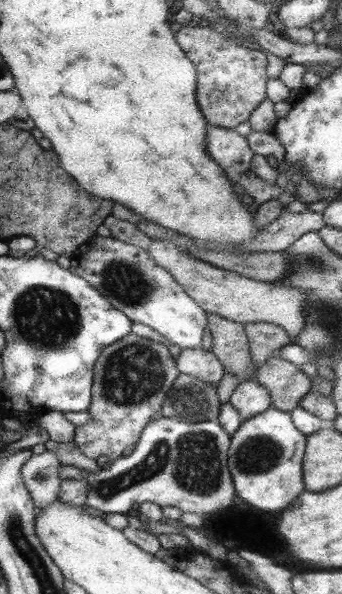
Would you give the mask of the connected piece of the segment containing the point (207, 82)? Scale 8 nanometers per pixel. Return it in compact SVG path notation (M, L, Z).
M182 26L177 31L176 38L185 57L192 60L193 65L195 65L195 100L197 100L201 114L204 115L205 122L209 123L211 127L231 129L239 126L240 123L247 122L251 111L266 98L265 81L267 81L267 75L265 75L265 65L267 65L267 61L265 61L265 52L239 46L223 35L215 37L213 33L201 31L198 26Z

